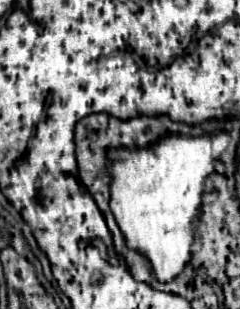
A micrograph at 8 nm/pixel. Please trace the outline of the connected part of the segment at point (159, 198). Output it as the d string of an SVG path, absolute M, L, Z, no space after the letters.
M204 133L200 137L182 137L172 135L164 137L162 141L154 143L152 147L130 151L130 149L118 149L118 153L110 153L110 175L114 177L114 193L110 193L110 209L114 209L114 217L126 233L126 241L130 241L132 249L142 249L146 257L150 257L154 265L154 275L158 281L172 281L190 261L192 245L194 245L194 217L200 213L202 205L202 185L204 179L218 171L224 173L224 163L214 159L210 143L216 133Z

